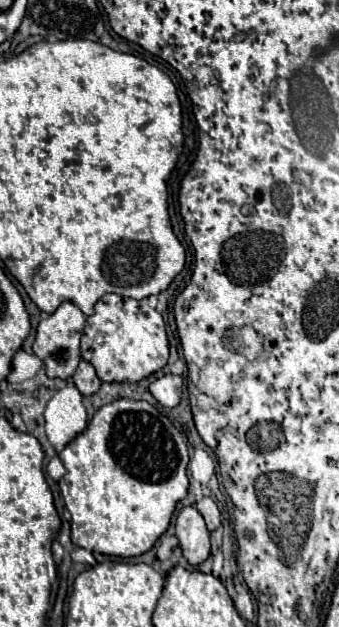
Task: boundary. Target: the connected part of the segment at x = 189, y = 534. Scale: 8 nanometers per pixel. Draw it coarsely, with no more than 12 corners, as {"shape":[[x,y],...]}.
{"shape":[[195,507],[177,513],[183,557],[201,565],[211,555],[209,531]]}

